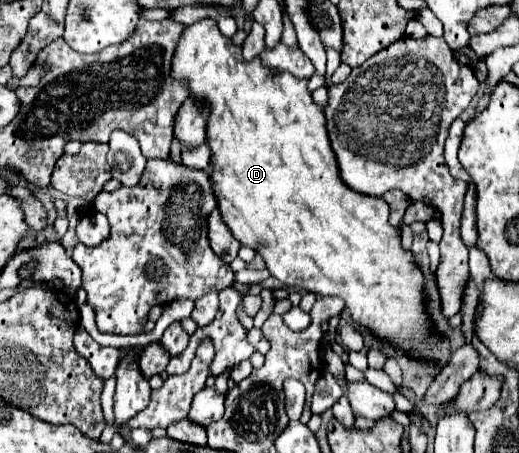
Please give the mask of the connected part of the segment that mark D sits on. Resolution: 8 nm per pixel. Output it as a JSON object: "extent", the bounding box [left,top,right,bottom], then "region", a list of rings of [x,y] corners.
{"extent":[170,19,450,369],"region":[[[212,19],[198,21],[198,23],[194,23],[194,25],[190,25],[190,27],[186,27],[182,31],[182,35],[178,39],[178,45],[174,49],[170,77],[176,79],[176,81],[188,83],[190,95],[200,105],[206,105],[210,109],[208,121],[206,121],[206,141],[208,141],[208,147],[212,151],[208,175],[210,175],[210,183],[214,187],[214,197],[218,201],[218,209],[220,209],[222,221],[226,223],[226,227],[230,229],[234,239],[240,241],[244,247],[250,247],[256,253],[260,253],[264,263],[266,263],[266,269],[280,283],[284,283],[288,287],[302,287],[302,289],[306,289],[310,293],[316,293],[316,295],[338,295],[338,297],[342,297],[346,301],[346,309],[350,309],[352,319],[358,325],[366,325],[376,337],[388,339],[390,343],[402,347],[404,351],[414,353],[416,357],[434,359],[438,363],[438,367],[442,369],[448,363],[448,359],[450,359],[450,343],[448,343],[448,339],[444,339],[444,337],[440,337],[440,335],[436,335],[432,331],[434,325],[432,325],[432,321],[430,321],[430,317],[426,313],[426,307],[424,307],[424,291],[422,291],[424,289],[424,275],[414,265],[412,253],[402,249],[398,229],[388,223],[388,211],[390,209],[386,207],[386,201],[384,199],[370,199],[368,195],[358,195],[358,193],[350,191],[338,179],[338,165],[334,163],[334,151],[330,151],[330,141],[326,139],[324,111],[322,111],[320,105],[314,103],[314,99],[312,99],[312,95],[308,91],[308,79],[298,79],[298,77],[294,77],[294,75],[290,75],[286,71],[282,71],[282,73],[272,71],[272,69],[262,65],[260,57],[256,57],[252,61],[246,61],[242,57],[242,47],[234,45],[228,37],[224,37],[220,33],[216,21],[212,21]]]}

